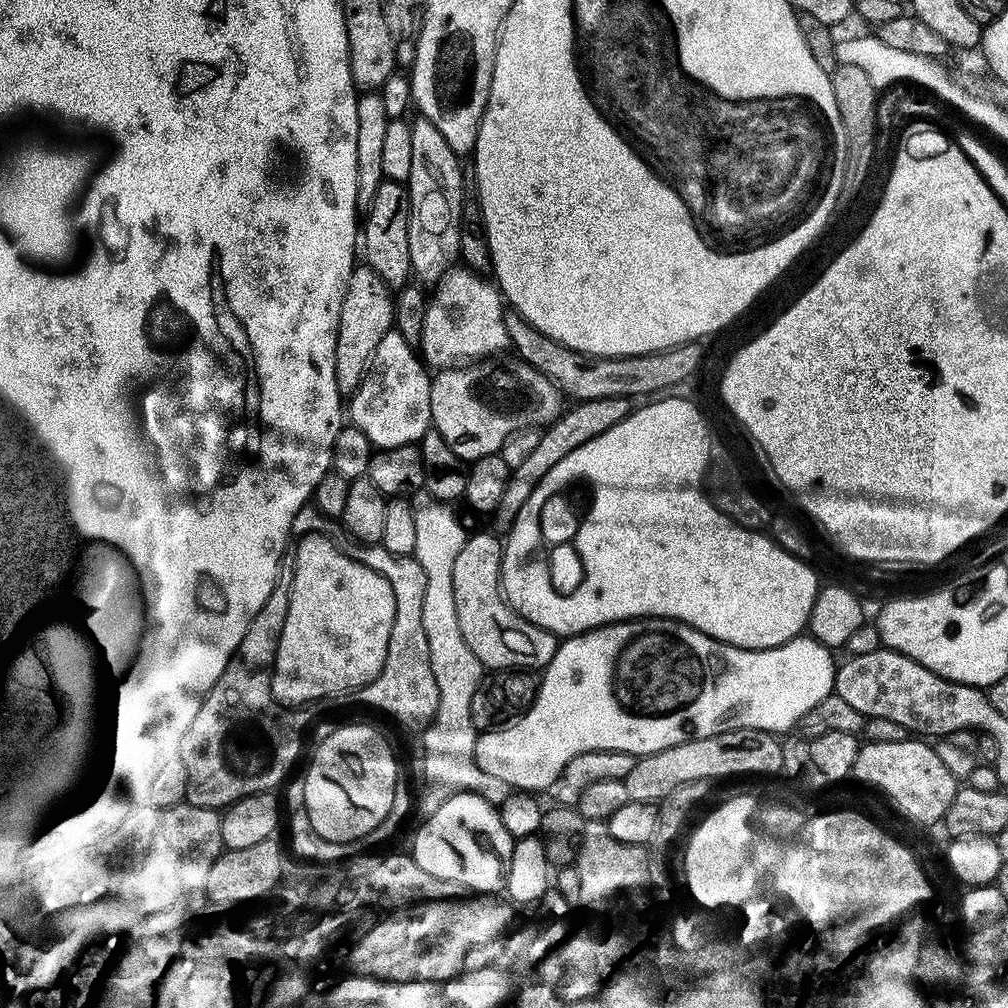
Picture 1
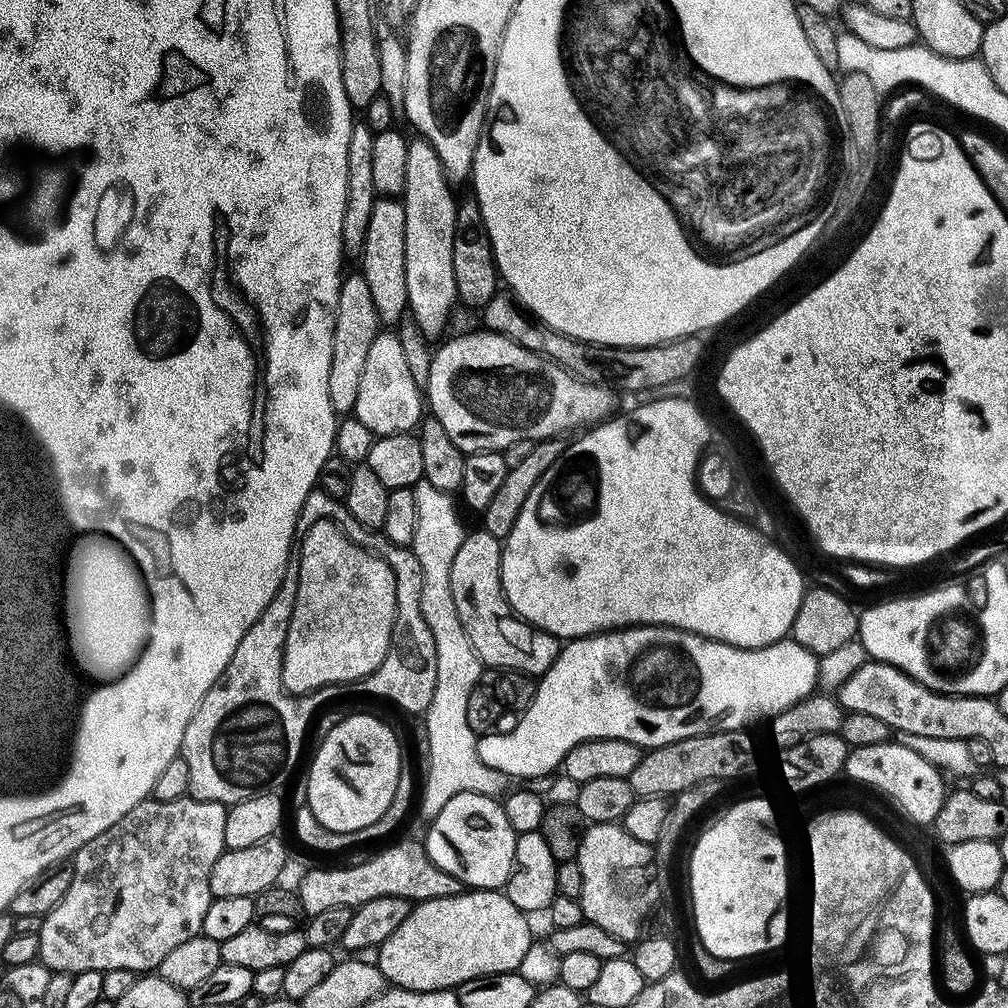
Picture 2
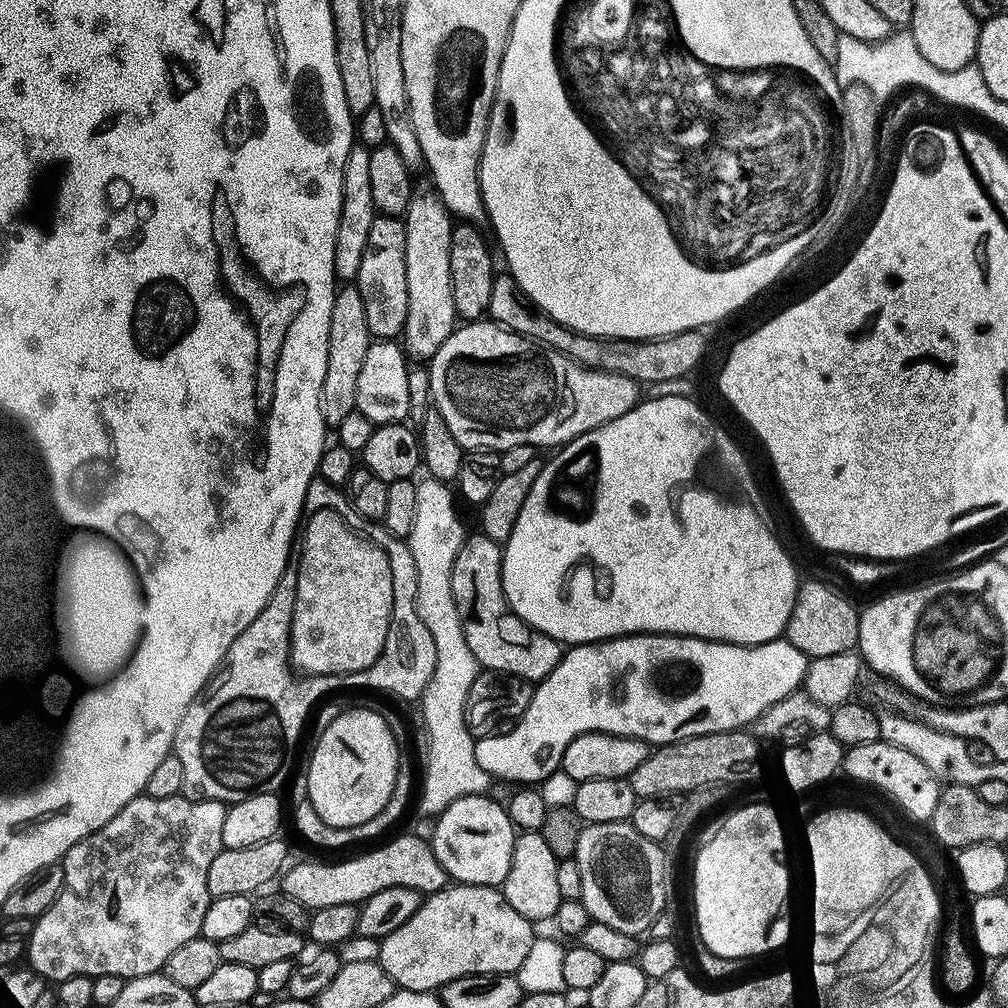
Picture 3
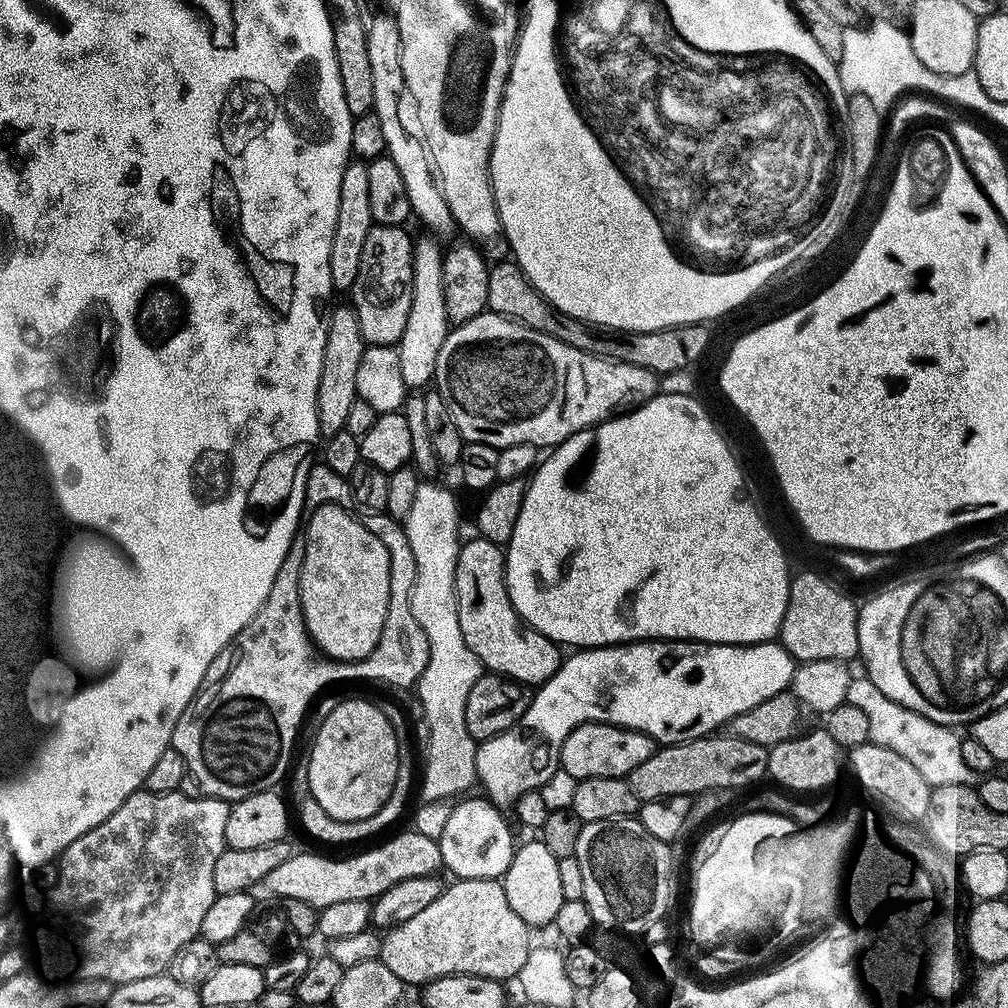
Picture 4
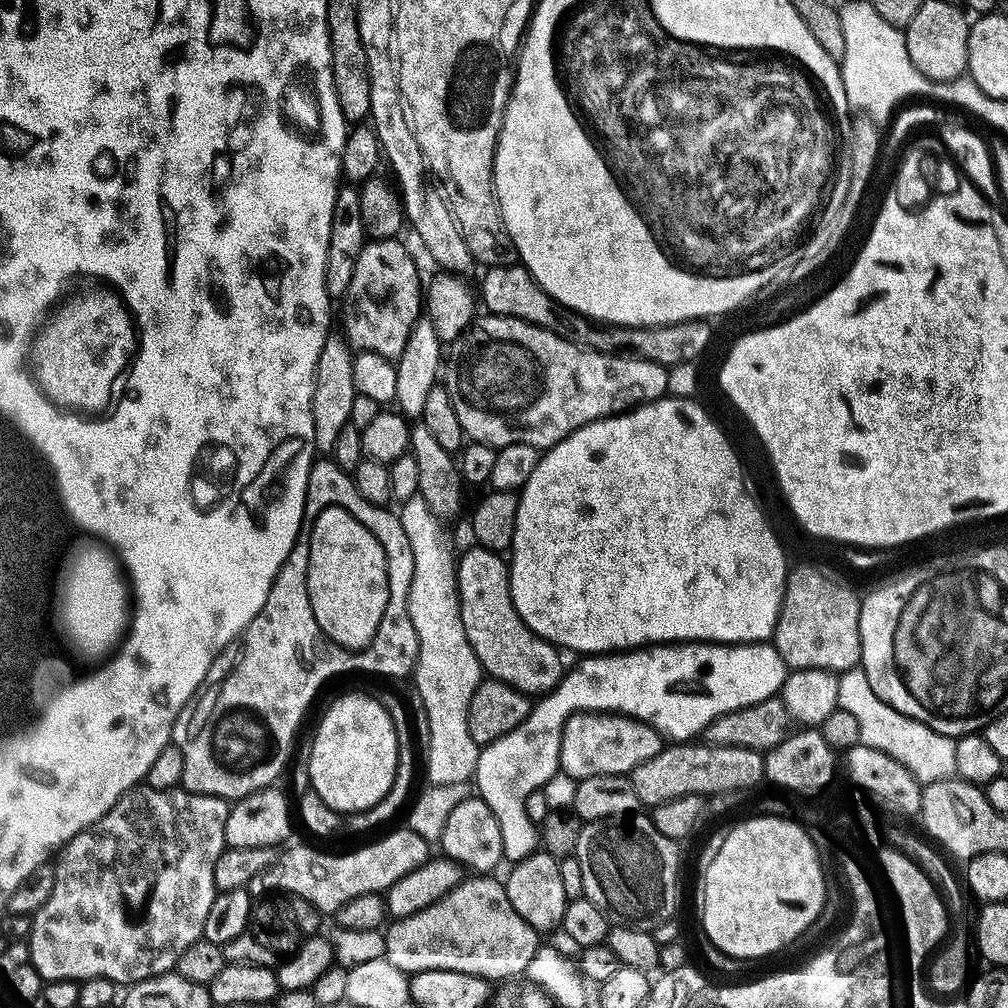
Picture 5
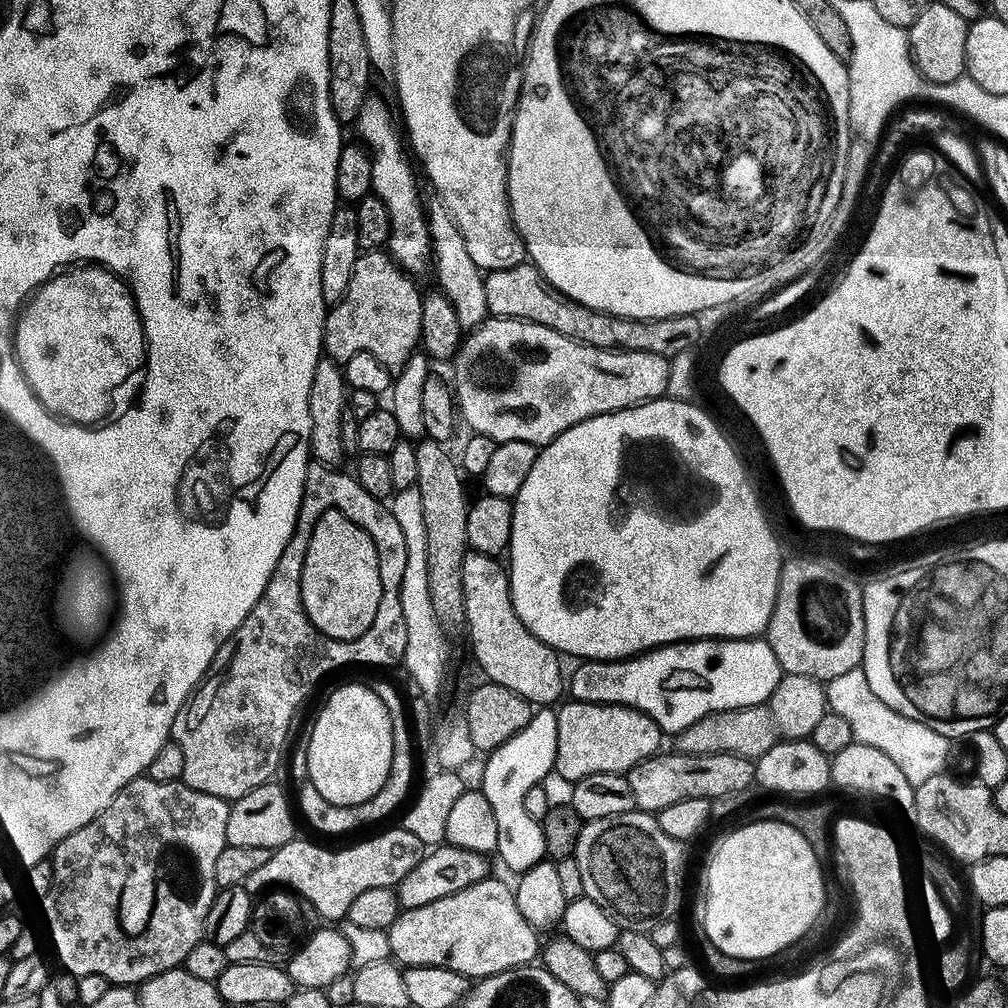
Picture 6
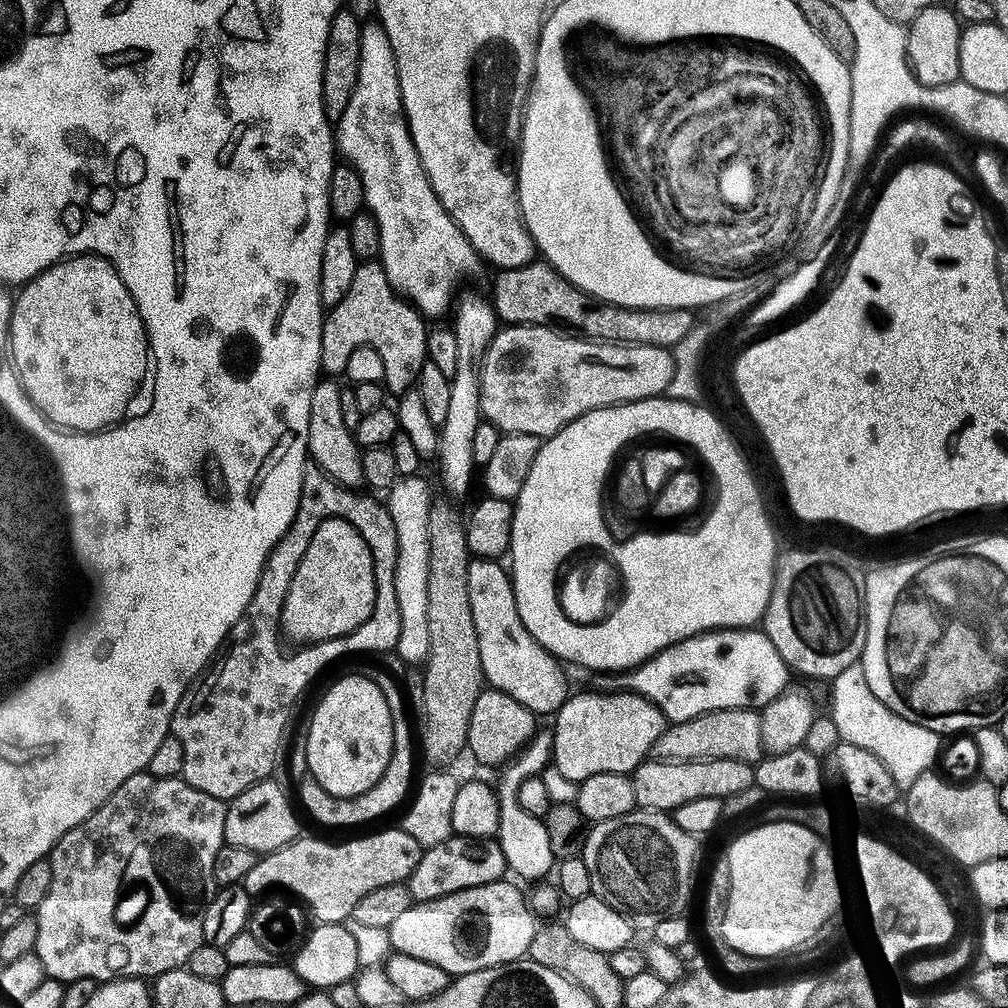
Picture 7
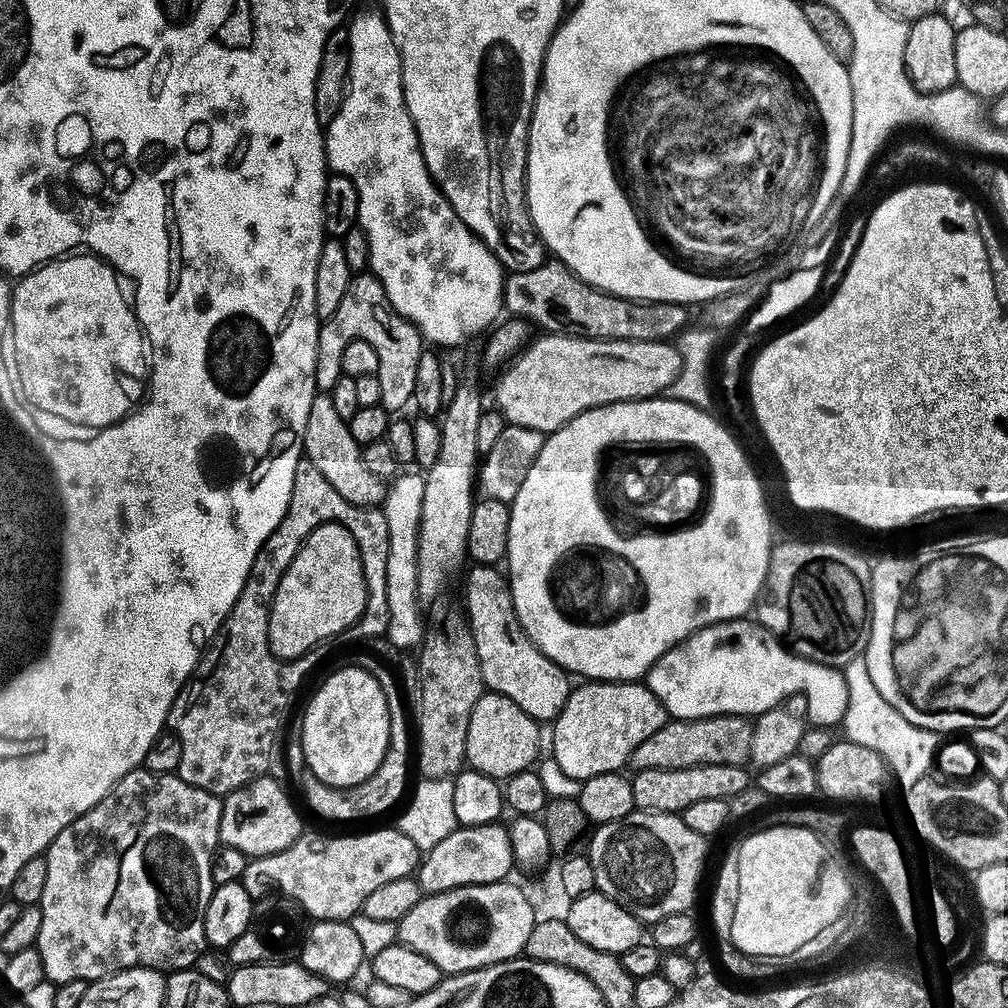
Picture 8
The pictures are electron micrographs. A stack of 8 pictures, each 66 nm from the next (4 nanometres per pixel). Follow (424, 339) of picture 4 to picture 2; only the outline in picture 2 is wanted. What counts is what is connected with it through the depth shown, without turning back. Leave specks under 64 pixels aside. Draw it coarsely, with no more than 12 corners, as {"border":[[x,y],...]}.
{"border":[[409,139],[408,312],[427,338],[458,304],[458,196],[431,142]]}

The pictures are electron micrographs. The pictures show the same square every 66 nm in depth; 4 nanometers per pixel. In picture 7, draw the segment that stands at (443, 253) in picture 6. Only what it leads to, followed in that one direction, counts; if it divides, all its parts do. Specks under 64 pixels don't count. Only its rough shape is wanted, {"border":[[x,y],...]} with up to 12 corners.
{"border":[[455,301],[458,342],[450,406],[438,428],[444,488],[472,480],[480,414],[480,357],[496,336],[491,303]]}

